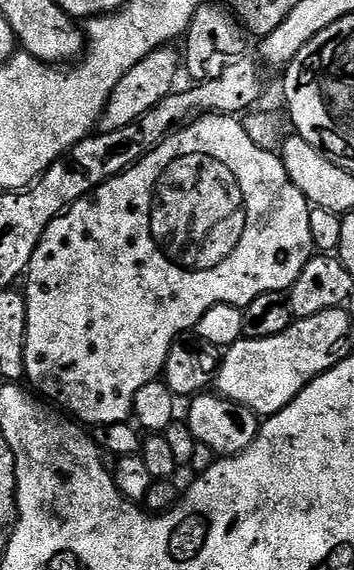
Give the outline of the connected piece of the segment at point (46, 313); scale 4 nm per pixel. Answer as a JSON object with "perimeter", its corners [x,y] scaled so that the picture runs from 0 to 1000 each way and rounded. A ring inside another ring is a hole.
{"perimeter":[[[573,200],[559,207],[542,209],[537,214],[520,216],[514,221],[497,225],[483,237],[466,240],[415,274],[401,274],[381,289],[370,295],[356,295],[339,309],[325,309],[308,319],[274,326],[251,342],[234,344],[215,358],[203,358],[189,370],[161,379],[127,404],[127,411],[116,418],[116,425],[105,432],[105,439],[88,454],[88,465],[79,467],[71,479],[71,493],[76,491],[76,505],[71,504],[71,525],[76,528],[76,584],[71,586],[73,672],[79,675],[88,672],[90,677],[85,675],[85,679],[96,682],[113,696],[130,698],[147,711],[164,712],[181,725],[198,726],[215,739],[232,740],[237,746],[246,742],[257,744],[254,747],[277,747],[285,744],[342,744],[367,739],[376,730],[370,714],[381,704],[387,684],[398,684],[398,677],[410,677],[421,670],[432,670],[458,661],[466,628],[477,621],[489,600],[503,589],[537,584],[542,577],[548,577],[551,567],[568,558],[568,551],[579,551],[579,544],[590,544],[590,537],[613,537],[616,533],[672,533],[678,537],[695,537],[703,530],[715,530],[715,523],[726,523],[751,512],[811,512],[828,502],[828,495],[839,495],[850,474],[862,474],[862,467],[873,461],[890,442],[884,411],[873,411],[873,375],[879,368],[881,360],[867,356],[862,340],[850,340],[850,333],[839,333],[839,326],[828,326],[828,319],[805,298],[797,279],[791,279],[777,267],[737,263],[737,256],[726,256],[715,249],[715,242],[703,242],[695,223],[689,223],[667,205]]]}

